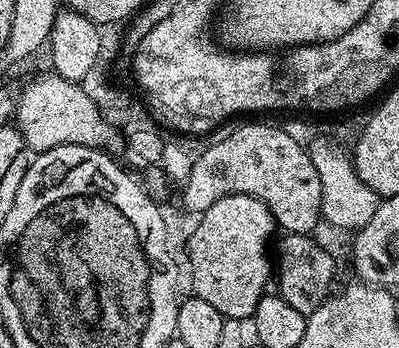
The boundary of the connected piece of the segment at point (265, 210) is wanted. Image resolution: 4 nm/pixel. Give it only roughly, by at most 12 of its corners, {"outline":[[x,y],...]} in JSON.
{"outline":[[230,193],[187,241],[194,296],[246,322],[272,276],[269,207]]}

